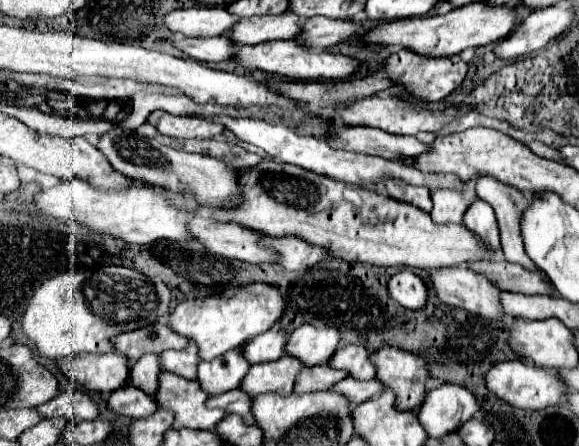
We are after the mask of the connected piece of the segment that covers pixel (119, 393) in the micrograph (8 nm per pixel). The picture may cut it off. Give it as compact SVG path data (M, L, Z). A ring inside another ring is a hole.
M126 385L126 387L116 389L116 393L110 395L108 405L116 413L132 417L132 419L148 417L148 415L152 415L154 411L160 409L160 405L156 403L156 399L152 395L144 393L142 389L134 387L134 385Z

